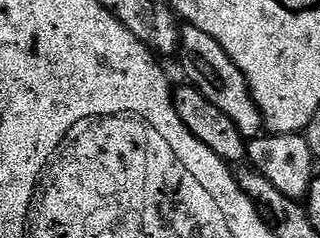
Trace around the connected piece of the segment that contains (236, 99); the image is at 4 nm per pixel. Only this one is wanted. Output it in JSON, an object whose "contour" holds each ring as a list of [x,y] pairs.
{"contour":[[[185,26],[180,33],[179,59],[184,66],[184,75],[188,78],[185,80],[197,87],[203,95],[210,97],[210,101],[214,101],[214,105],[218,105],[218,109],[222,109],[222,113],[226,113],[226,117],[238,125],[244,139],[251,141],[265,134],[262,113],[250,93],[246,77],[242,77],[238,65],[230,61],[226,49],[222,49],[222,45],[218,45],[210,33],[202,33],[202,29],[197,27]]]}

